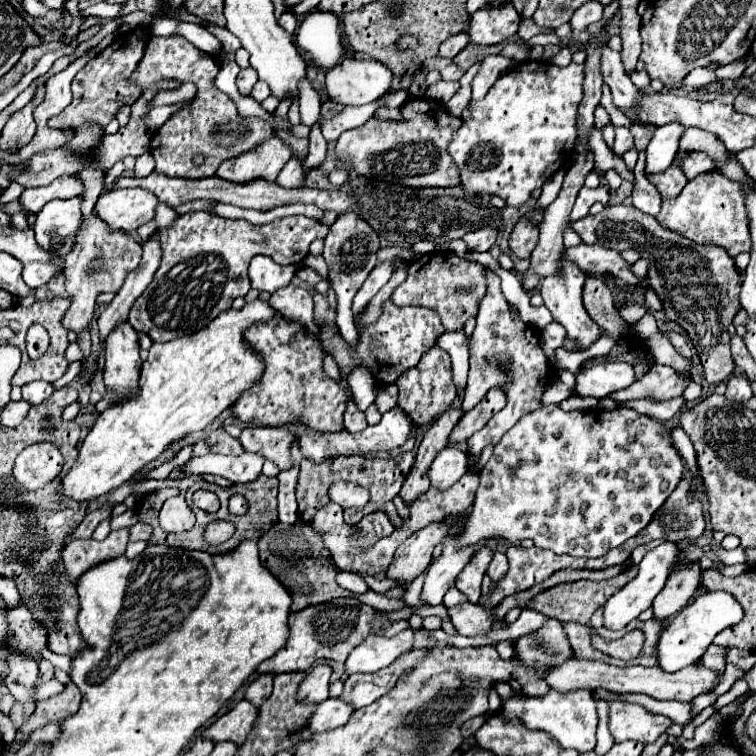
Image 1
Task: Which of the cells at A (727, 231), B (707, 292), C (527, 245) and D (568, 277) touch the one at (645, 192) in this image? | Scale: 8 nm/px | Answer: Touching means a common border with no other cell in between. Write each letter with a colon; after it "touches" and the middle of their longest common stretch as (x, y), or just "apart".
A: touches (660, 209)
B: touches (643, 212)
C: apart
D: apart

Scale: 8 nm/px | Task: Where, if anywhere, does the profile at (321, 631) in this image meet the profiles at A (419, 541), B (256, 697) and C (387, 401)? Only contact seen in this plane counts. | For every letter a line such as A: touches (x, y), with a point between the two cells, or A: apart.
A: apart
B: touches (266, 673)
C: apart

